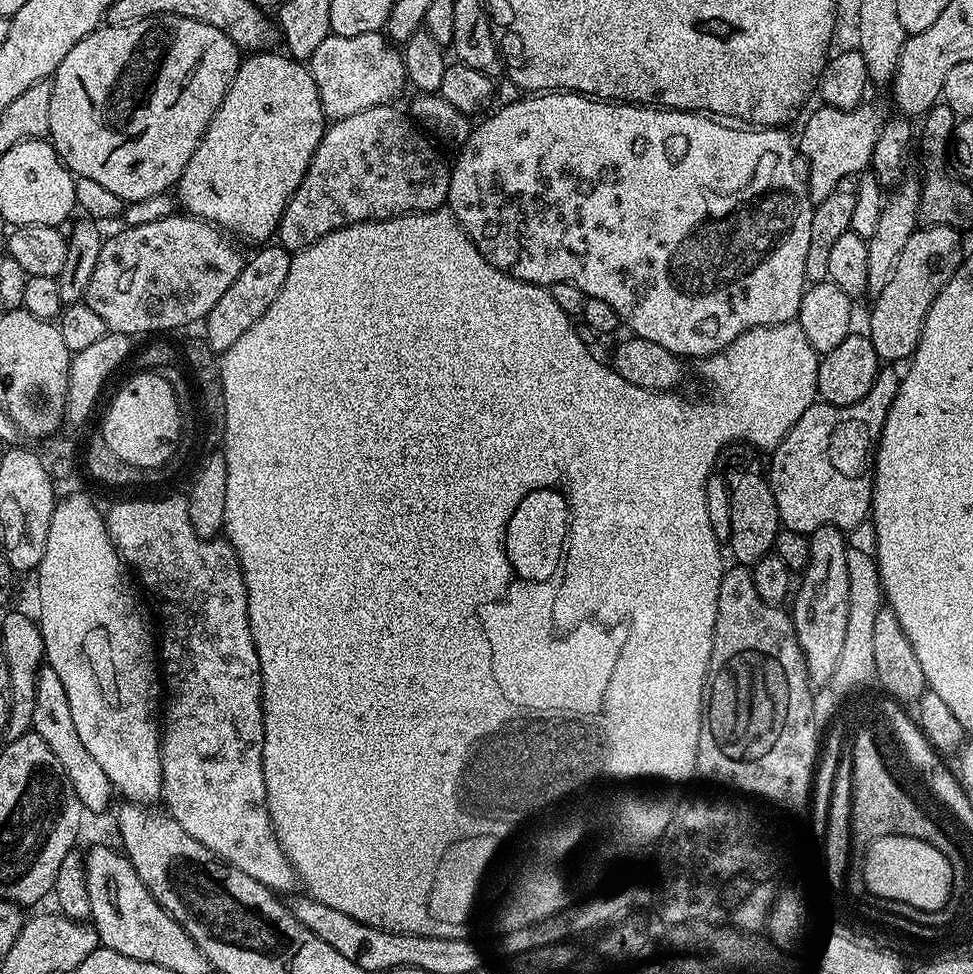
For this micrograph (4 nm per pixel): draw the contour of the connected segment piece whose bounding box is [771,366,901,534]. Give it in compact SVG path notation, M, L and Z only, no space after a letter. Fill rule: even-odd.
M892 366L881 367L871 390L858 402L845 408L833 404L817 402L794 422L787 438L771 453L772 472L780 480L771 481L774 502L780 511L780 522L785 529L792 532L811 534L827 524L838 529L849 530L869 519L872 511L872 481L874 472L874 453L880 438L880 431L886 422L888 407L900 388L901 377L896 376Z

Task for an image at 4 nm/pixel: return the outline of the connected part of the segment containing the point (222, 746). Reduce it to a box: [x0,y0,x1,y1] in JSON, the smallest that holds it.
[106,495,298,894]

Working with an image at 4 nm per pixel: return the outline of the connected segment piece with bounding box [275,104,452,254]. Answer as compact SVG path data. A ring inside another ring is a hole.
M379 104L370 110L362 110L358 114L350 114L341 120L331 121L325 127L324 137L318 142L318 150L314 150L314 158L310 162L310 166L306 170L306 174L302 178L298 190L294 190L294 194L282 214L279 226L276 227L275 239L287 252L293 254L301 252L306 246L318 242L318 238L322 238L334 230L345 228L351 224L361 224L367 220L389 220L392 216L407 216L410 212L433 212L435 208L443 208L447 205L450 178L452 177L449 161L444 161L440 157L439 150L435 148L437 145L405 113L404 116L392 104Z

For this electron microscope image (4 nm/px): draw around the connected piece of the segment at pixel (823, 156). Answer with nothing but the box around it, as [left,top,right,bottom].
[798,102,882,205]

